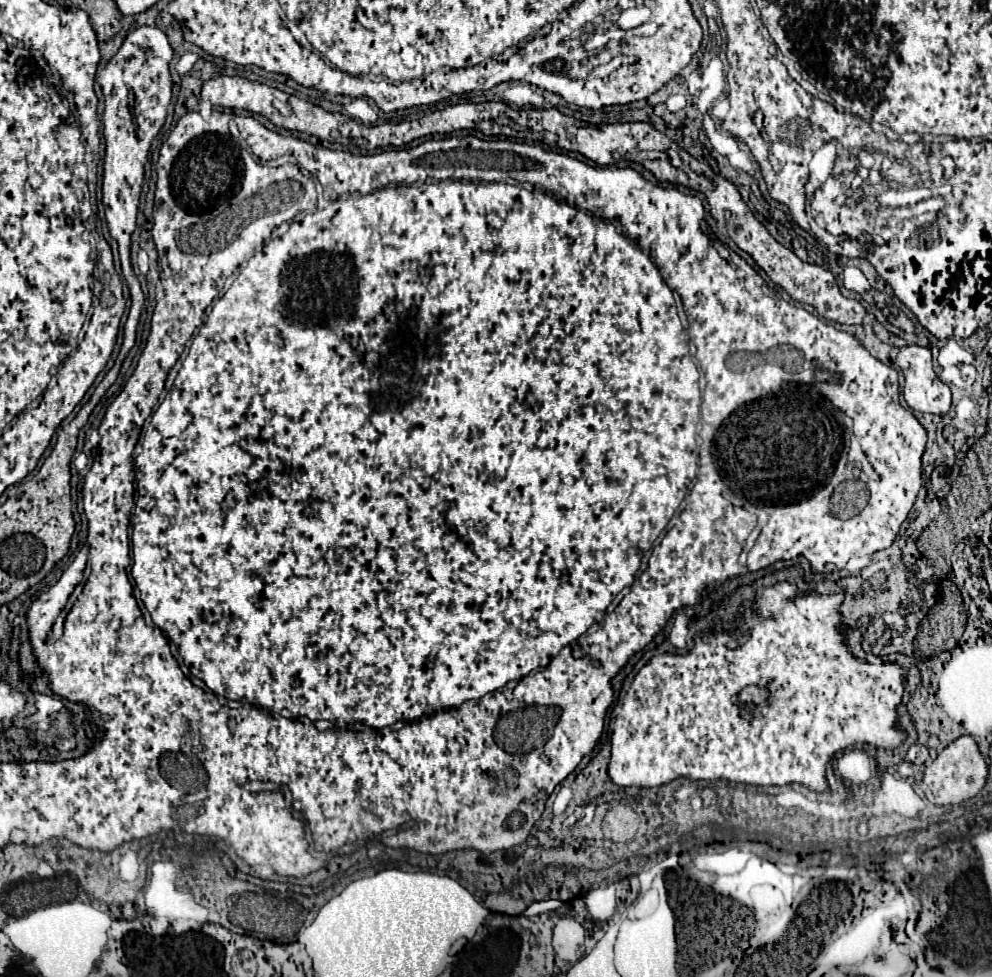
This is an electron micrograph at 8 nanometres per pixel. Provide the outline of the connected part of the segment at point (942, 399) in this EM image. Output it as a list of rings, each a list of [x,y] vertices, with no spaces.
[[[908,345],[900,349],[896,366],[904,373],[902,395],[914,411],[924,413],[948,413],[950,389],[942,383],[932,369],[932,355],[928,347]]]

